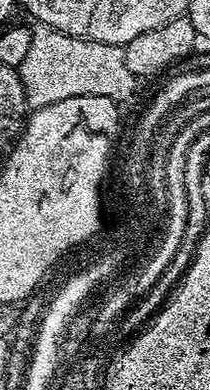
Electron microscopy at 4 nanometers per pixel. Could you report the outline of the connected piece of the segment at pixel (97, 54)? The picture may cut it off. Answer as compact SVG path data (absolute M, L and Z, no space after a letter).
M49 28L39 29L35 33L24 64L16 69L24 84L26 105L30 108L56 104L68 97L103 95L112 96L114 102L125 104L133 96L134 89L140 86L139 79L134 77L124 61L123 47L68 36Z

